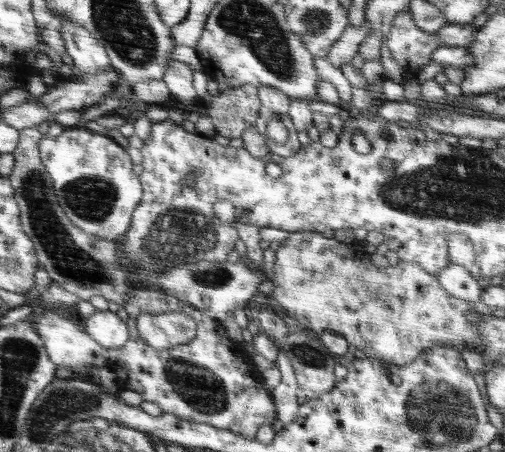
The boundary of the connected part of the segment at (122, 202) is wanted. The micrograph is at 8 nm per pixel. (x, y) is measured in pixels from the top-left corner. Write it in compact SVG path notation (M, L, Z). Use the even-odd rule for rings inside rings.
M73 126L65 128L57 137L44 136L39 143L39 154L51 178L57 202L67 218L83 232L119 242L129 230L133 210L137 208L142 198L141 181L139 176L134 174L133 162L125 149L107 135L95 133L85 126Z

